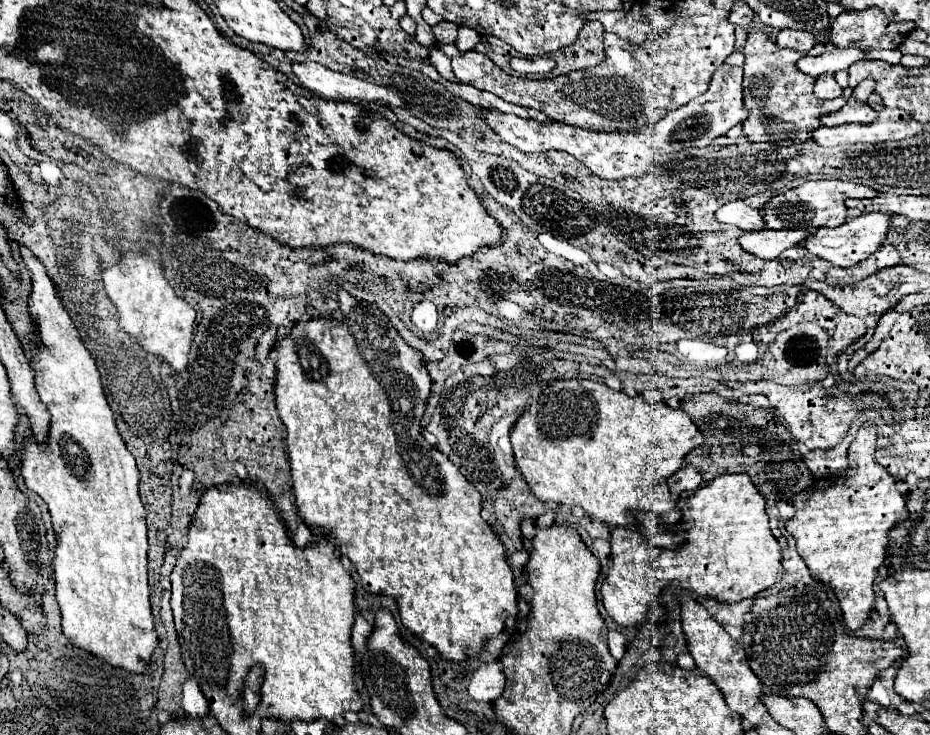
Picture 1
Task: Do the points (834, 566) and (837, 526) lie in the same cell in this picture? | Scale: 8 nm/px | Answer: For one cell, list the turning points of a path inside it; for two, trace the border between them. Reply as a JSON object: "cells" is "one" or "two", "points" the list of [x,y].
{"cells":"one","points":[[830,544]]}

